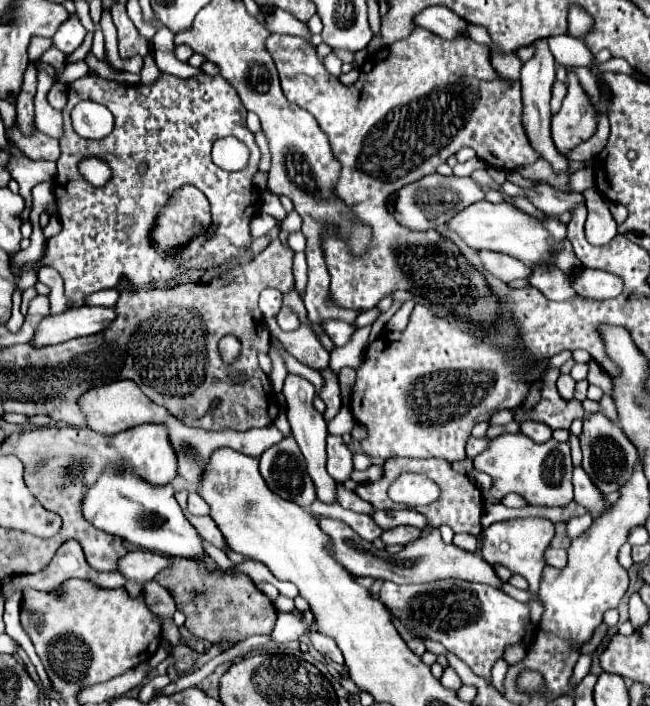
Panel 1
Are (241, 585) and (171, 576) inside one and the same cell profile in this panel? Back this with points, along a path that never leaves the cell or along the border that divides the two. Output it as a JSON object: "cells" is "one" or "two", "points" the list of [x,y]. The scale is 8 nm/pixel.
{"cells":"one","points":[[227,590],[216,590]]}

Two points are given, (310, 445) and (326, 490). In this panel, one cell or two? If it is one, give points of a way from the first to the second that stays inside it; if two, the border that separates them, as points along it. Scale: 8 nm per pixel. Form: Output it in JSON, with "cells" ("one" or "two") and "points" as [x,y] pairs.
{"cells":"one","points":[[313,468]]}

